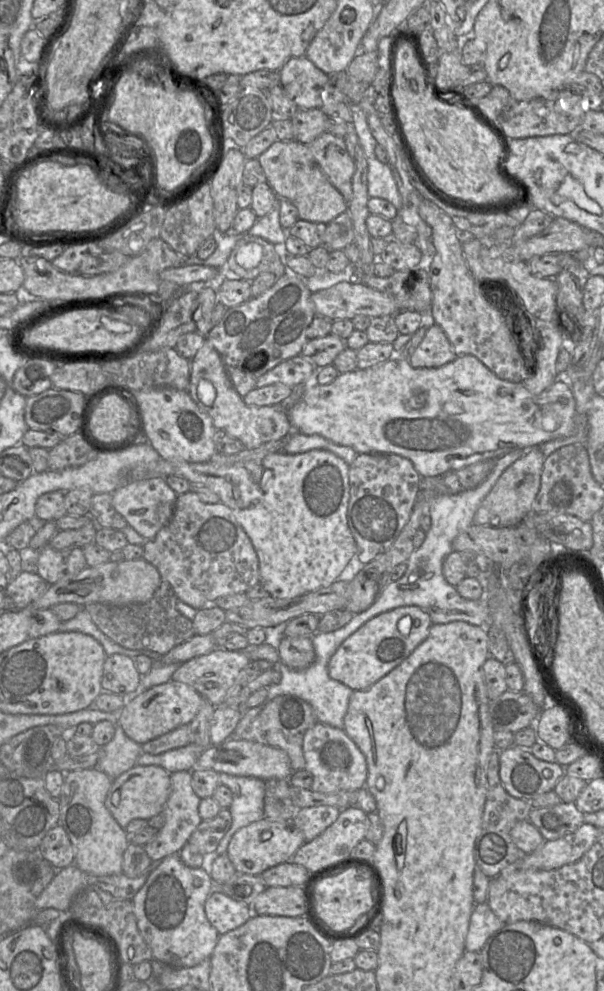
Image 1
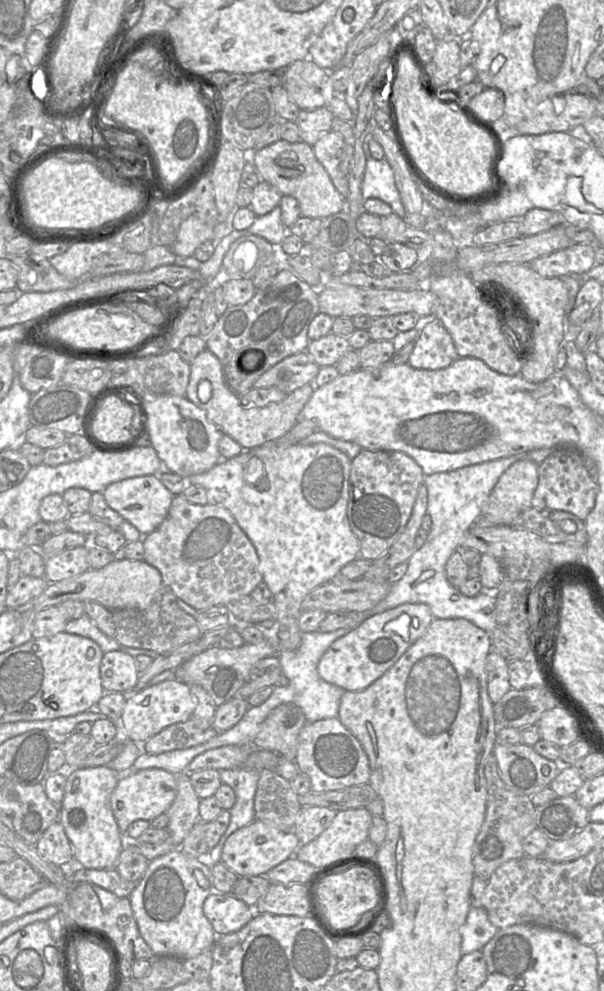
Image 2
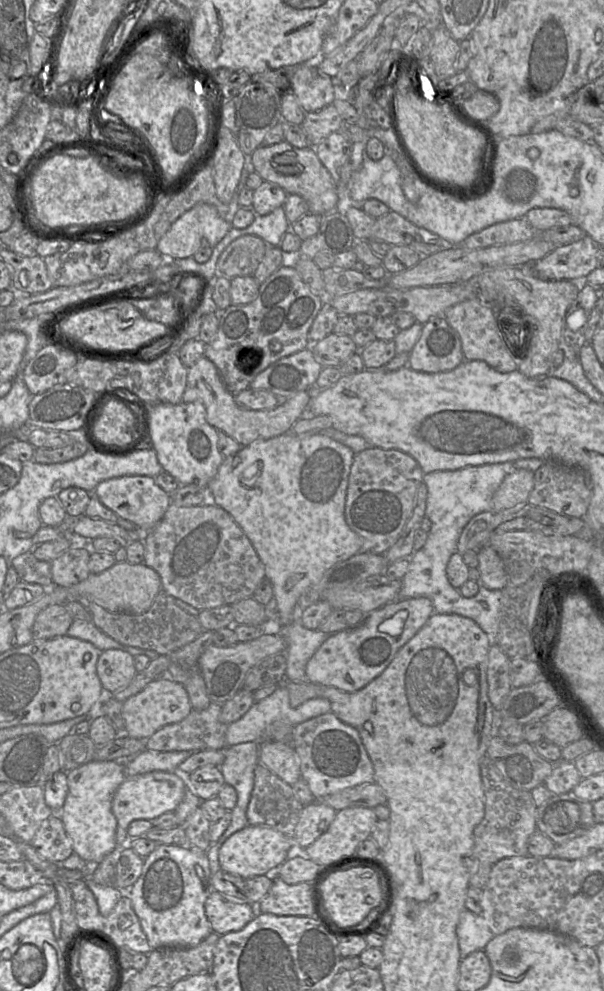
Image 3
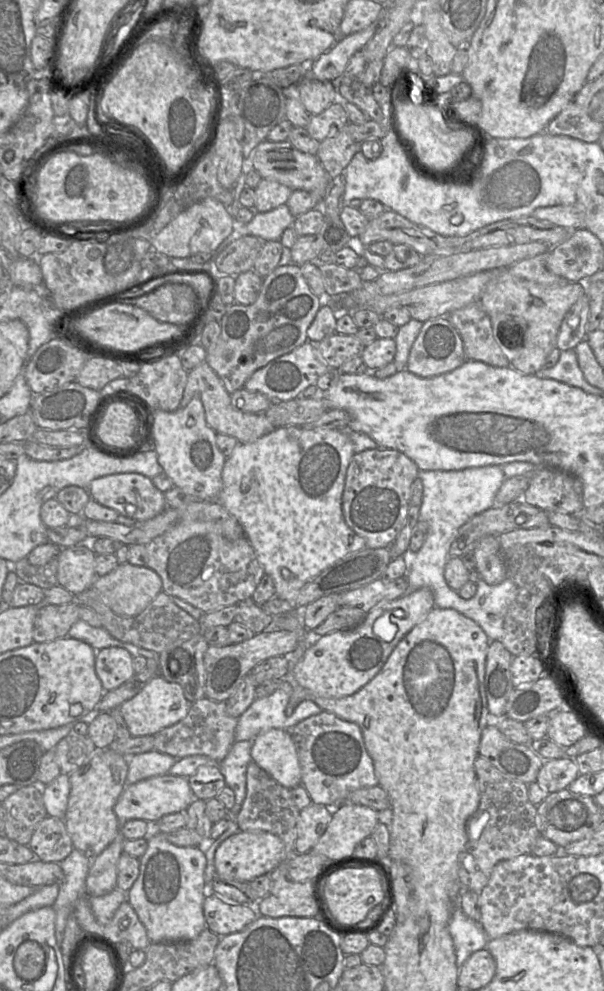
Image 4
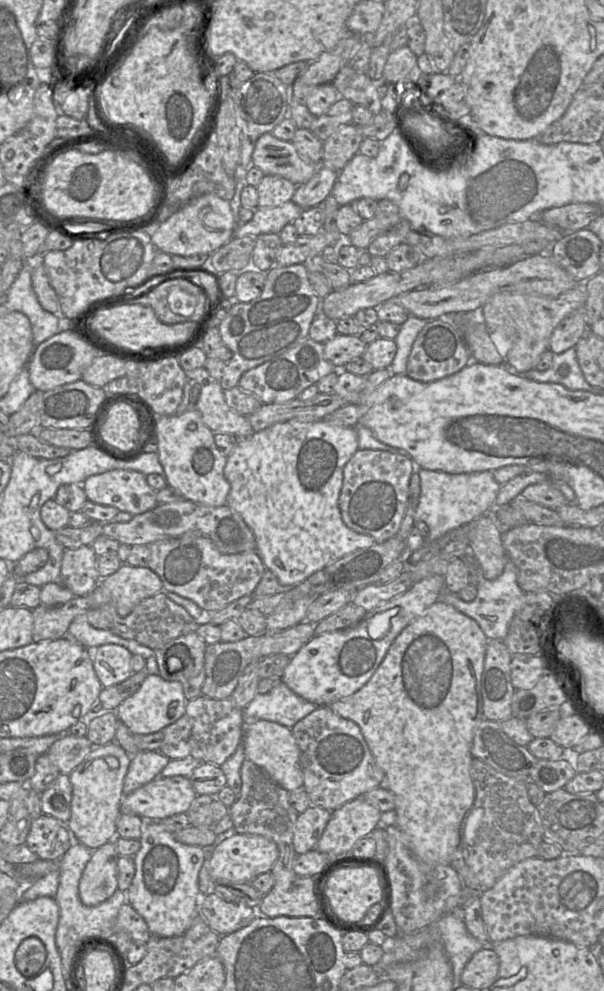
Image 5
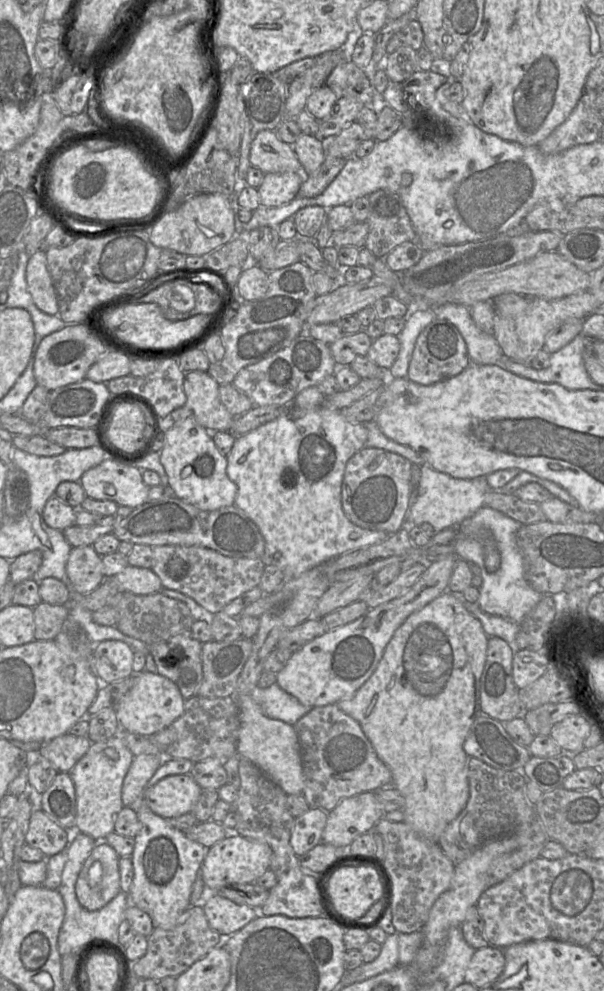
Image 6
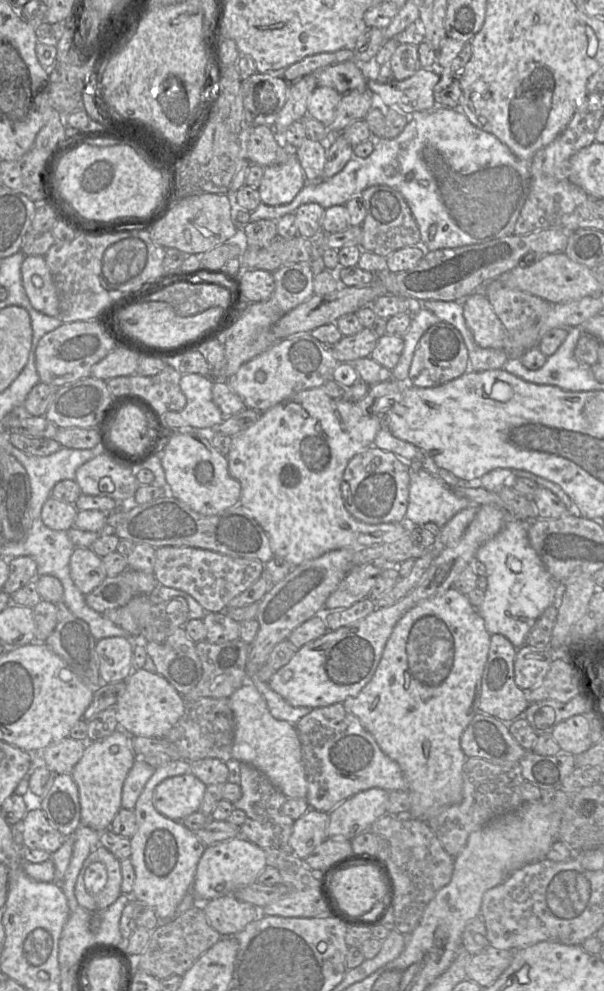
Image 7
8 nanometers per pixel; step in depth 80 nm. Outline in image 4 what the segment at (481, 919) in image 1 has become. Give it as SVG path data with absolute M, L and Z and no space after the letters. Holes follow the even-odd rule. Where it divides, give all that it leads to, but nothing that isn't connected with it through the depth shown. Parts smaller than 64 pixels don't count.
M455 907L452 912L449 933L454 943L459 970L471 954L486 948L490 940L481 925L466 916L459 907Z

